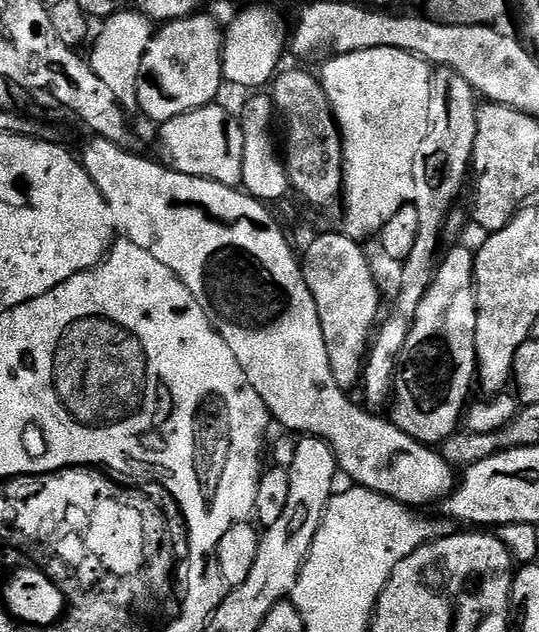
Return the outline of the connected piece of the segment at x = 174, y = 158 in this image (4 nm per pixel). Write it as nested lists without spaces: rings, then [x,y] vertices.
[[[221,103],[188,110],[186,114],[160,125],[158,141],[166,152],[169,168],[177,173],[203,177],[221,185],[241,186],[244,167],[244,131],[239,118]]]

